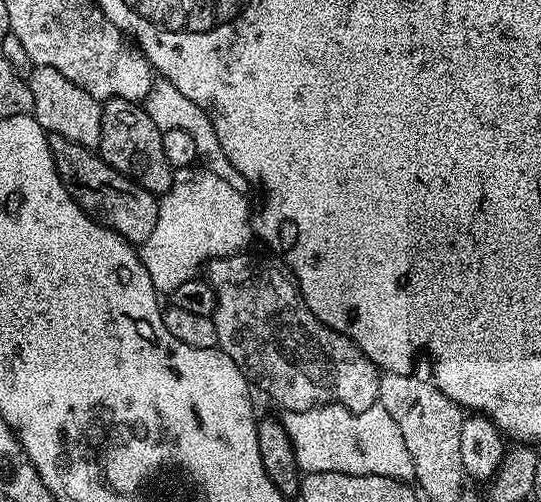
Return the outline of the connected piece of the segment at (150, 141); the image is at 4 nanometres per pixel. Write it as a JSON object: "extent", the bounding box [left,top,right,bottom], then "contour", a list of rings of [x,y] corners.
{"extent":[97,97,172,195],"contour":[[[108,97],[102,102],[101,139],[97,152],[109,167],[121,171],[121,175],[132,177],[145,191],[162,195],[171,190],[172,168],[165,159],[165,147],[161,144],[163,131],[149,117],[144,106],[120,97]]]}

